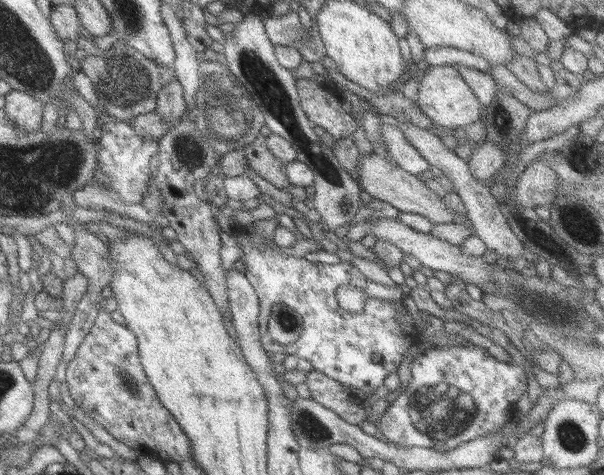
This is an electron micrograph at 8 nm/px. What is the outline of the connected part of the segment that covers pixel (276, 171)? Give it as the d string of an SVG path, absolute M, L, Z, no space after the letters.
M258 135L251 143L244 146L243 150L248 167L257 176L267 180L275 188L286 190L285 188L291 186L285 176L284 164L270 153L261 135Z

